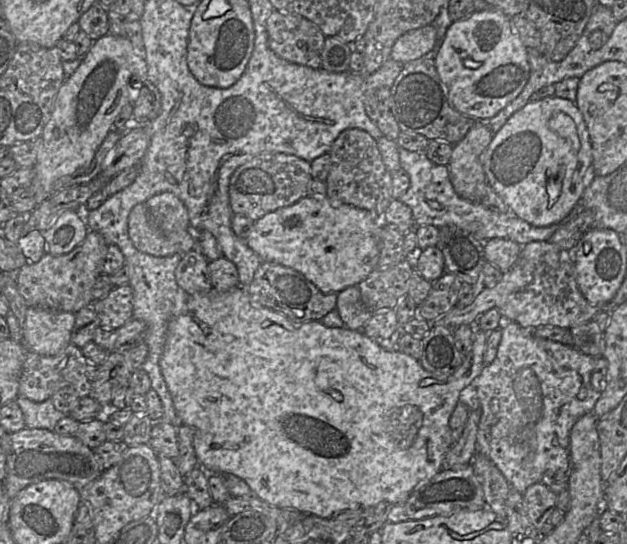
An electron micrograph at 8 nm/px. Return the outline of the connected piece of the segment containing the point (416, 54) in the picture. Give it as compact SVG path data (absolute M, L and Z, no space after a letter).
M432 24L406 32L393 44L390 58L405 64L425 56L435 46L436 33Z

